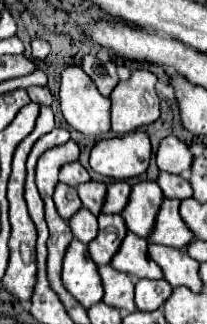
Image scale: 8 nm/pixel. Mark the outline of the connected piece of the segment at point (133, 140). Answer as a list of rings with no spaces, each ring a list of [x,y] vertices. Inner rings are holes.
[[[141,129],[131,131],[123,137],[101,139],[91,149],[91,169],[97,173],[123,181],[141,175],[151,159],[149,135]]]

